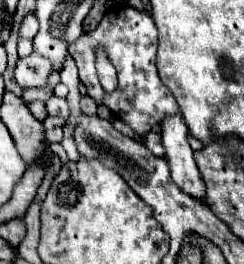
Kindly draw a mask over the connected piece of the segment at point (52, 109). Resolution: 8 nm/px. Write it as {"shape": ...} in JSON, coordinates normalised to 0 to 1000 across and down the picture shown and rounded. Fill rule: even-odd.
{"shape":[[[209,364],[193,386],[184,386],[184,409],[193,409],[193,432],[201,439],[250,439],[250,447],[283,447],[283,409],[275,409],[275,379],[266,371],[234,371],[234,364]]]}

